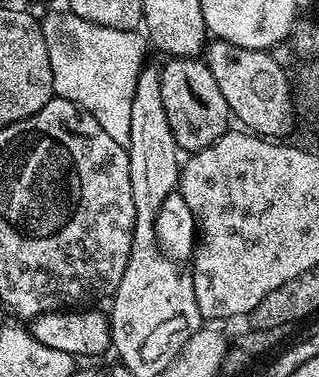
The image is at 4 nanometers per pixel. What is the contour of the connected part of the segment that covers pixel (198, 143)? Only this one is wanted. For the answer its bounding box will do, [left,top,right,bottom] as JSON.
[160,58,231,153]

